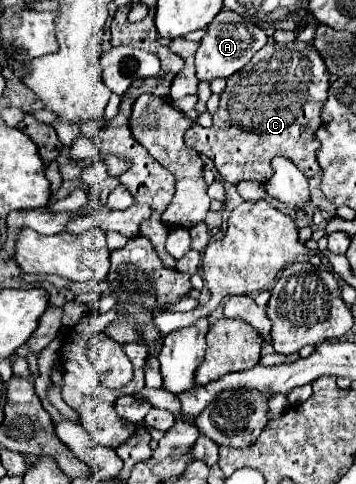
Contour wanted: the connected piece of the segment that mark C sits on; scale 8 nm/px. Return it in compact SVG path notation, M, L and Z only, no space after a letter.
M267 43L245 69L227 79L213 125L193 125L185 133L185 143L207 155L229 183L239 183L241 179L265 183L273 175L269 163L277 155L291 159L305 177L313 177L319 171L315 131L321 125L319 111L327 91L329 71L311 43Z

